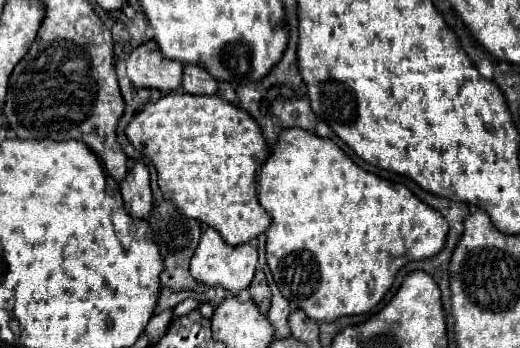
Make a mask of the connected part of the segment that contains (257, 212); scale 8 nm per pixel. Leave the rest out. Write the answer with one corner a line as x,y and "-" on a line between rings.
172,92
156,102
148,102
128,124
126,136
134,148
140,150
156,166
162,194
168,196
168,200
172,200
180,212
188,214
188,218
216,228
220,236
228,240
228,244
244,244
268,230
272,218
258,202
256,176
264,160
268,160
270,148
262,136
258,122
240,106
234,106
220,96

